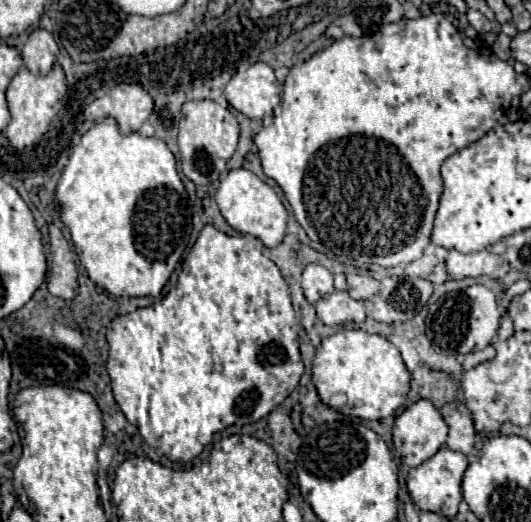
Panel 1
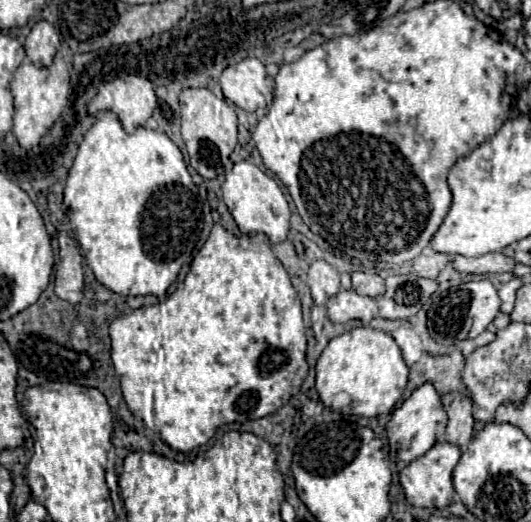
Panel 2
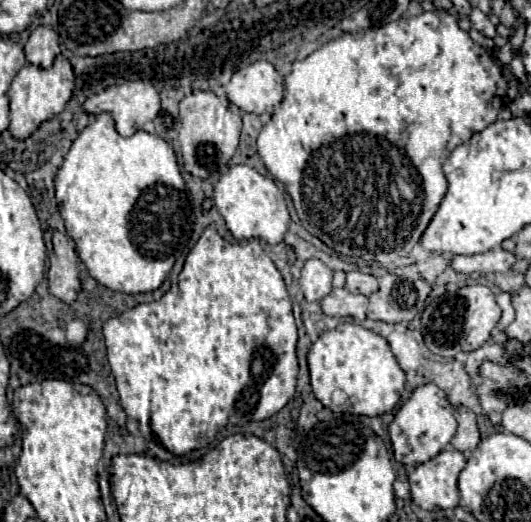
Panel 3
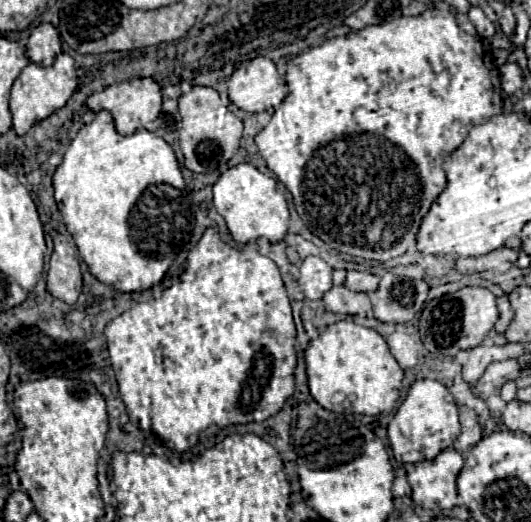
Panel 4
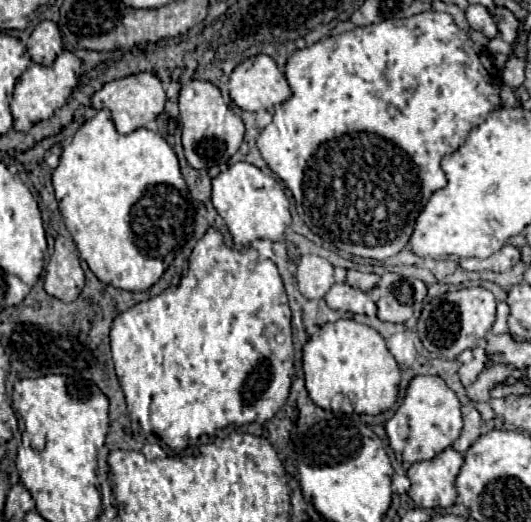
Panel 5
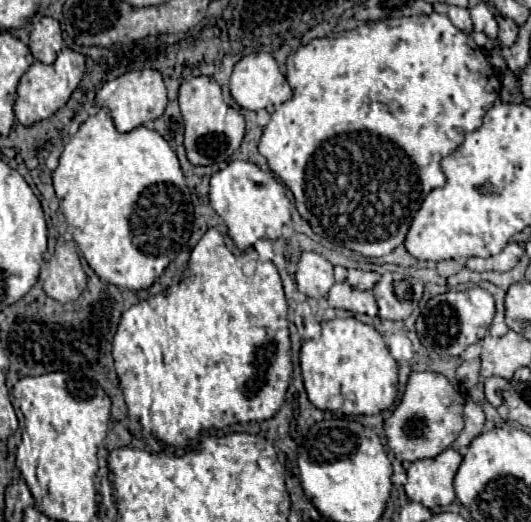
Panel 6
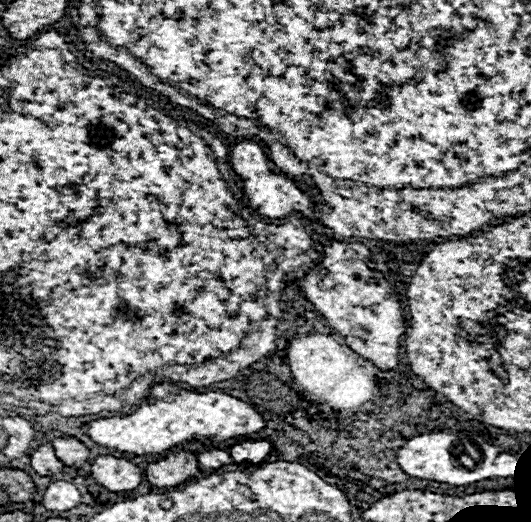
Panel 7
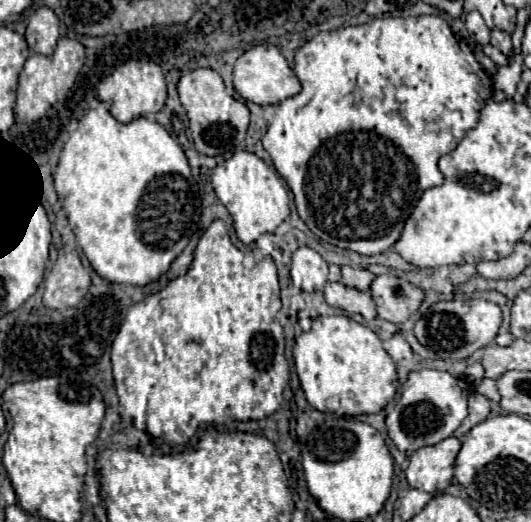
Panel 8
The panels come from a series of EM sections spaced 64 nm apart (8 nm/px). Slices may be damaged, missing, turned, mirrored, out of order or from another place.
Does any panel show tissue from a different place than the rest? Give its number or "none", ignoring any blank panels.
7

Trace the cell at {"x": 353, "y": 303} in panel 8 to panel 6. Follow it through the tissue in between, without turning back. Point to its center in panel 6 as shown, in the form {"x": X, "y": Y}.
{"x": 341, "y": 296}

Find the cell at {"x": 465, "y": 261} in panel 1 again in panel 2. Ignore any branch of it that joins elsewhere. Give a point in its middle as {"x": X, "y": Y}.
{"x": 495, "y": 262}

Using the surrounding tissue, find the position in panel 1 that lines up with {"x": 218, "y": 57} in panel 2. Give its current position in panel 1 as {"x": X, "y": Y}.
{"x": 227, "y": 65}

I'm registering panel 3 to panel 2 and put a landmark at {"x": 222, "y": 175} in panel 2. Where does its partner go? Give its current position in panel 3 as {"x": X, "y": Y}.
{"x": 216, "y": 180}

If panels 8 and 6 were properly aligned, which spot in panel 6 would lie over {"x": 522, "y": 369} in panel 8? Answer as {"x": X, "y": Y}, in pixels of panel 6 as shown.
{"x": 516, "y": 367}

